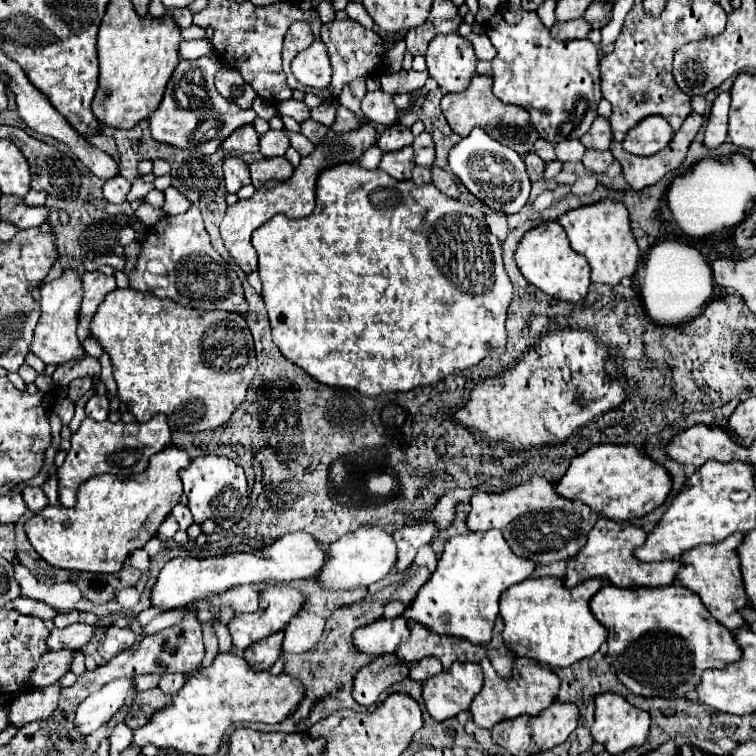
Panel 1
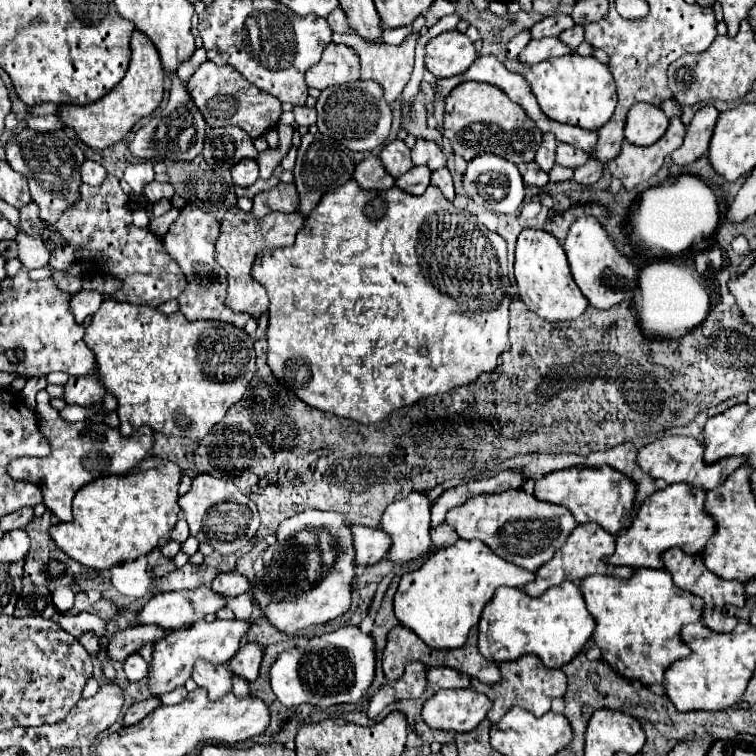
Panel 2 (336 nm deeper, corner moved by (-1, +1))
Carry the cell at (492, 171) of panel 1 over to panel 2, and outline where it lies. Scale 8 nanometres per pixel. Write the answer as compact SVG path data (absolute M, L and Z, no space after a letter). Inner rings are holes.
M481 153L467 165L467 171L463 173L463 189L477 205L493 213L505 213L505 215L519 211L525 199L525 183L517 165L503 157L495 157L487 153Z

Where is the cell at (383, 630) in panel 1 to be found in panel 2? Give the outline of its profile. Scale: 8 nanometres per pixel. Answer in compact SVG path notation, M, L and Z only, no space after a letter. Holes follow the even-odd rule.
M341 627L337 631L313 637L307 647L283 651L271 667L271 689L285 707L311 703L329 707L355 703L367 691L375 677L375 641L359 627ZM349 663L353 679L349 679Z

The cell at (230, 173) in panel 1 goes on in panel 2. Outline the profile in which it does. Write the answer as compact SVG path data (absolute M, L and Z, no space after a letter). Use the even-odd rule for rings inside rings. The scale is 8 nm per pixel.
M243 159L233 169L233 183L239 187L251 187L259 179L259 167L255 159Z

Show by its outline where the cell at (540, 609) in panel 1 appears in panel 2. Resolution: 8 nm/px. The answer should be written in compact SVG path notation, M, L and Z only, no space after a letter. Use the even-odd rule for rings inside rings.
M571 581L551 587L539 597L529 597L523 589L503 587L495 591L495 597L491 597L483 609L479 621L479 651L495 663L513 661L521 655L533 653L543 661L543 665L557 669L583 651L593 629L595 619L587 613L583 595Z

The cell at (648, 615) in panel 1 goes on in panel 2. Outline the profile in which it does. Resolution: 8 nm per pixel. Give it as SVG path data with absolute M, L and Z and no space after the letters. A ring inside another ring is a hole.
M637 569L631 579L617 579L609 575L591 575L579 583L589 613L595 617L597 627L593 641L601 649L603 661L607 661L621 677L641 681L643 685L663 685L665 671L675 661L689 657L691 649L681 639L681 629L687 623L697 623L703 617L703 601L693 593L687 593L673 585L667 569Z

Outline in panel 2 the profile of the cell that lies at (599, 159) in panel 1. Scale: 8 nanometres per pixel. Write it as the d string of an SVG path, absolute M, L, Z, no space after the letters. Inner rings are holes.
M589 159L585 165L575 169L573 179L583 185L593 185L601 177L601 173L603 173L603 165L599 165L599 161L595 161L595 159Z

